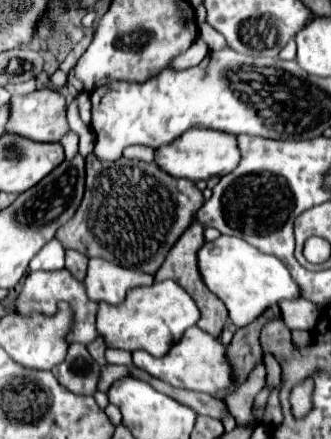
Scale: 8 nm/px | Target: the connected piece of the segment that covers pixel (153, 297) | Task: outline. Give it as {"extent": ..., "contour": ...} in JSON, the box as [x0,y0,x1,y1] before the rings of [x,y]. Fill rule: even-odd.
{"extent":[98,281,200,357],"contour":[[[162,281],[148,287],[134,287],[128,291],[124,303],[108,305],[98,303],[98,333],[106,347],[136,351],[144,349],[154,357],[164,357],[170,347],[182,337],[182,333],[196,325],[200,311],[192,297],[174,281]]]}

